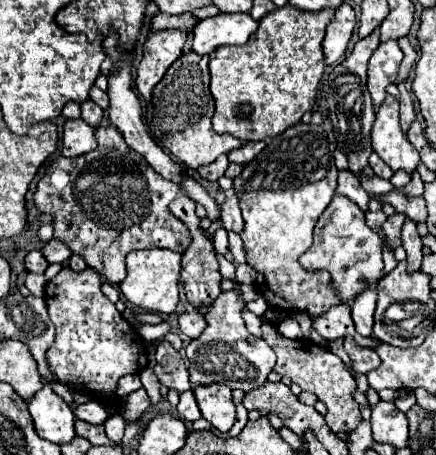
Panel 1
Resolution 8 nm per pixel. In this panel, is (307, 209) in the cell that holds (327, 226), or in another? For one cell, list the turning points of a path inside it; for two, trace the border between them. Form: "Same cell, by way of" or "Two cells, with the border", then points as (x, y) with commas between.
Two cells, with the border (322, 272), (308, 271), (305, 267), (302, 267), (299, 258), (312, 246), (314, 227), (320, 215), (332, 202), (335, 194)

